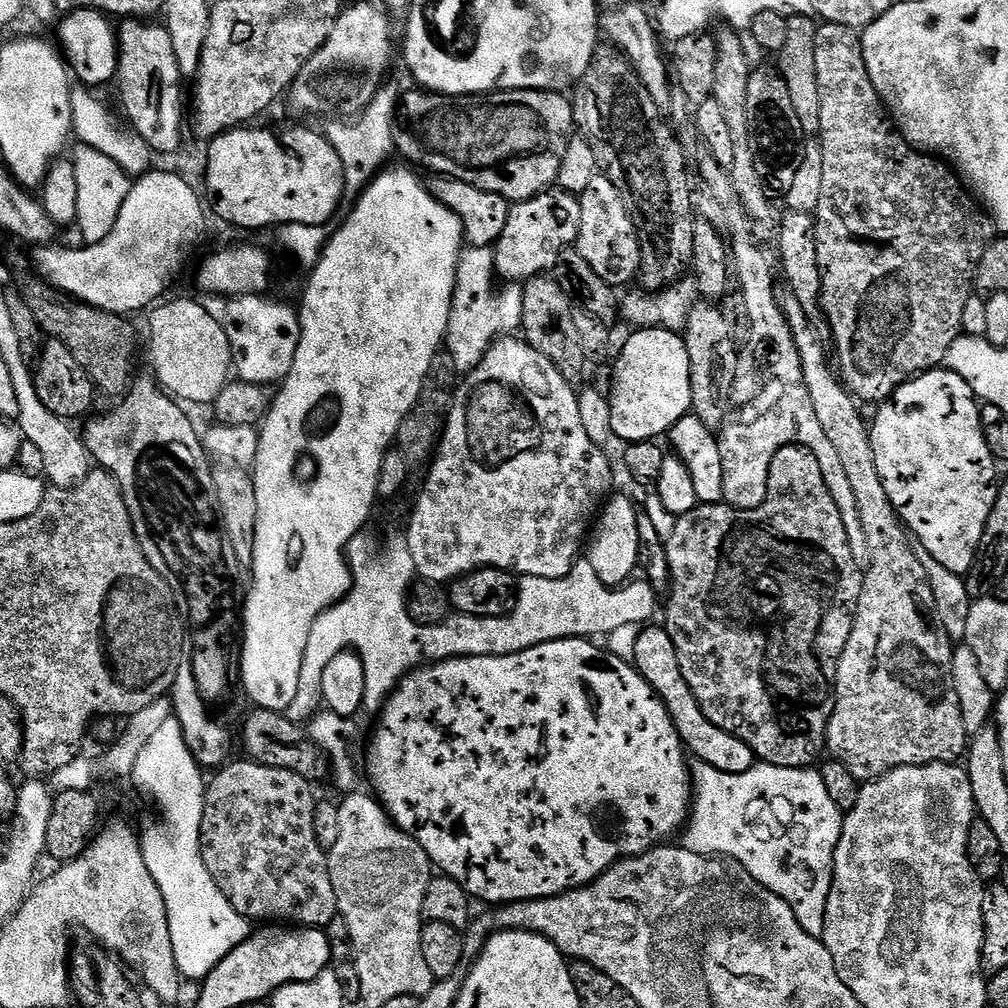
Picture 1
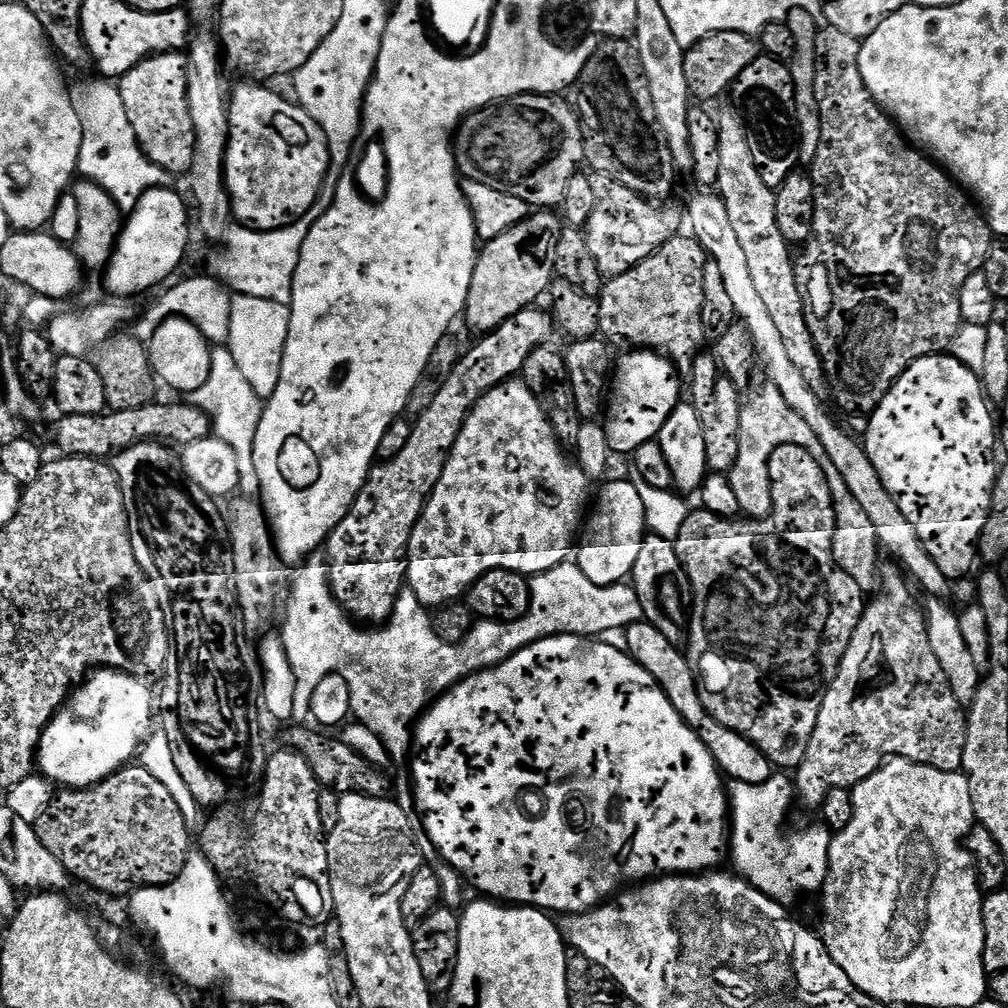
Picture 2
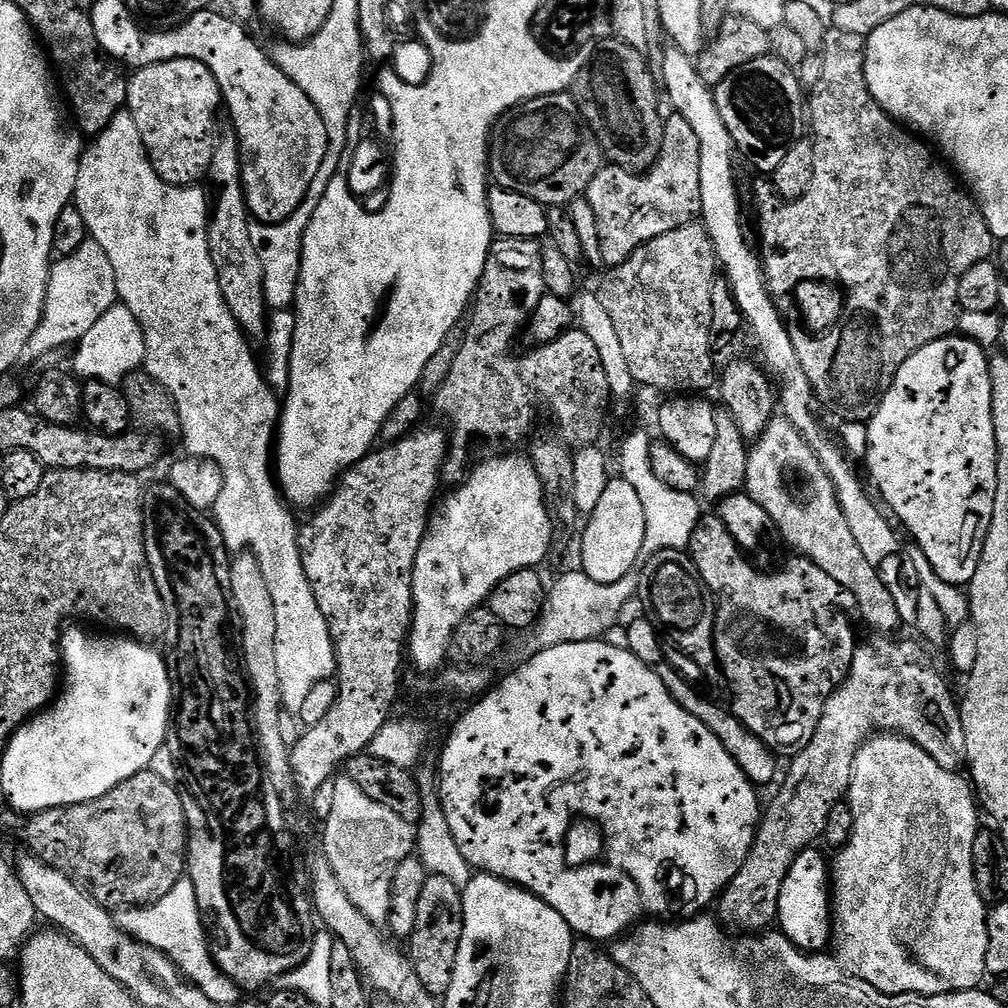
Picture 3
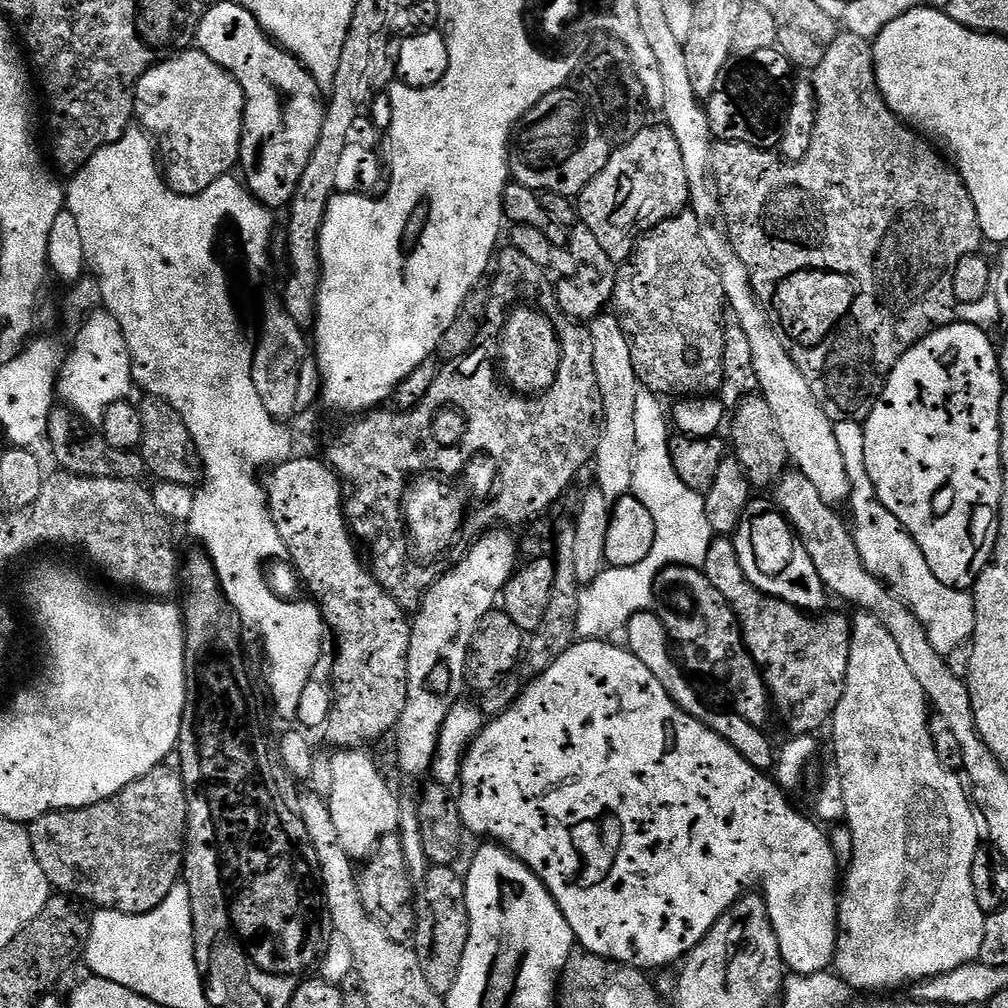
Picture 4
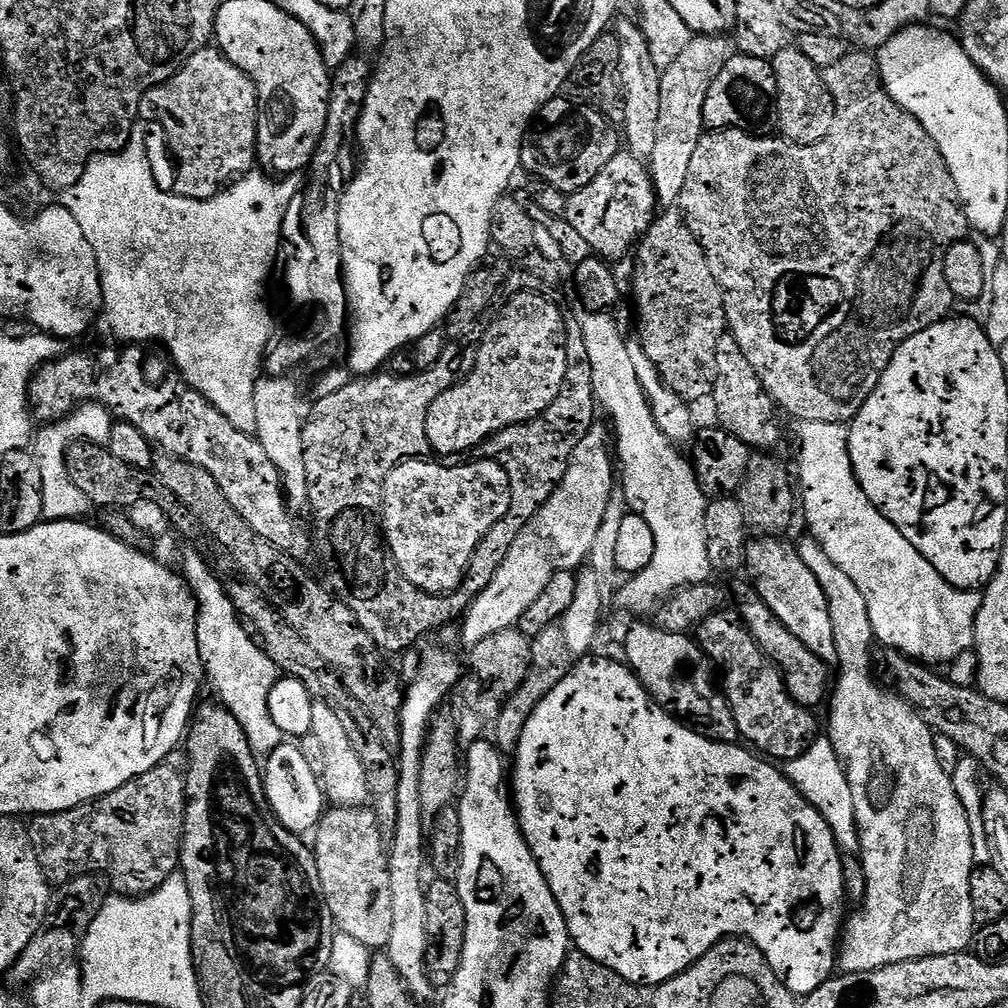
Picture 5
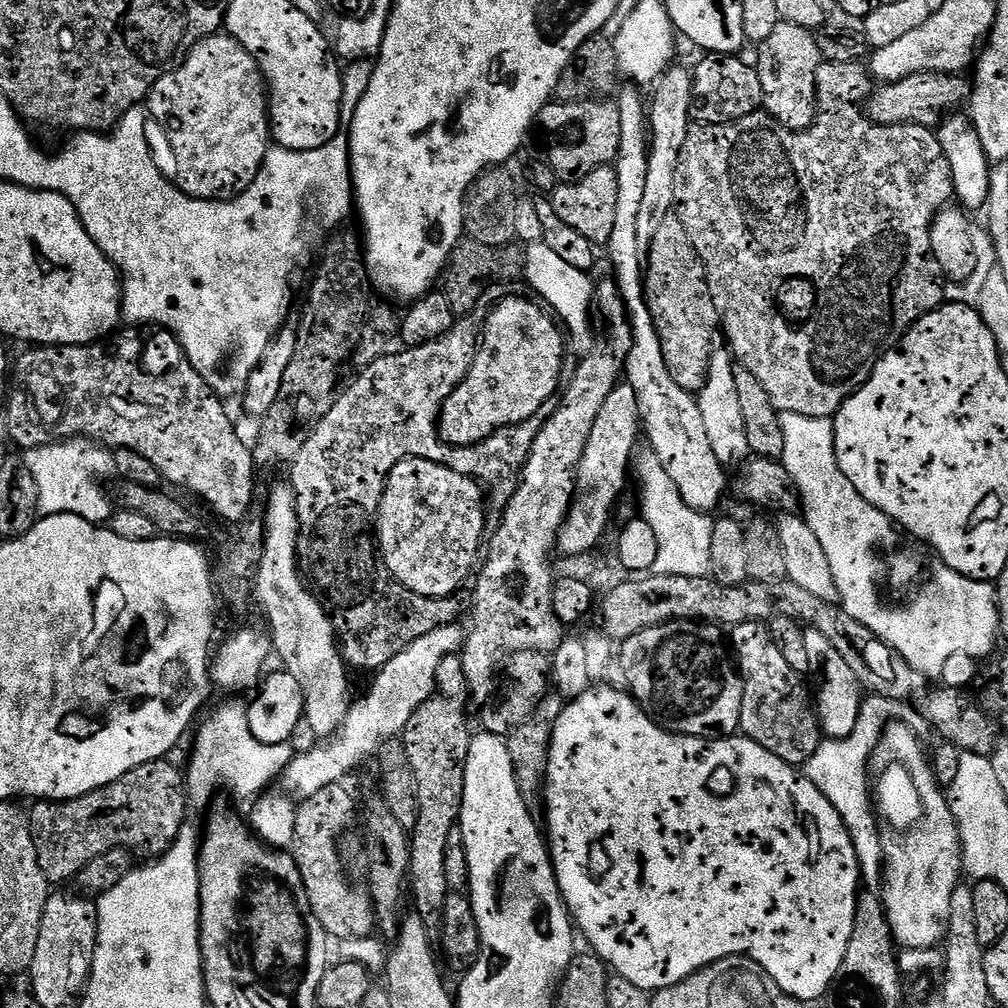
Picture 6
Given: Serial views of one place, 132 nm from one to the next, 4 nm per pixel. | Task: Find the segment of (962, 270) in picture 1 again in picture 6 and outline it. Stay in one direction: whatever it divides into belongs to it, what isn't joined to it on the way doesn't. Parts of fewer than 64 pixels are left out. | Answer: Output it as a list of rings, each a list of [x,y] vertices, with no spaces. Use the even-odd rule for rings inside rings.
[[[824,62],[821,63],[819,70],[816,71],[816,107],[818,115],[811,128],[804,132],[791,132],[786,126],[782,126],[777,120],[772,119],[767,112],[761,110],[755,112],[752,116],[747,116],[741,120],[732,120],[728,124],[701,124],[693,123],[686,134],[686,142],[682,146],[682,154],[678,154],[678,170],[674,170],[674,202],[676,203],[674,215],[686,226],[686,234],[690,234],[690,242],[698,254],[698,258],[704,263],[704,269],[708,275],[708,285],[714,306],[720,315],[722,332],[728,335],[727,347],[734,357],[735,363],[739,367],[750,370],[762,382],[766,394],[770,394],[770,402],[774,402],[776,411],[779,413],[789,412],[790,414],[802,414],[810,418],[832,418],[835,417],[836,411],[843,406],[846,398],[853,396],[860,387],[863,386],[870,378],[870,374],[876,368],[880,357],[888,351],[889,348],[895,348],[900,343],[901,338],[911,330],[919,320],[926,314],[930,314],[945,303],[944,288],[946,281],[944,273],[941,272],[938,262],[934,258],[934,250],[930,246],[930,230],[934,218],[949,207],[950,201],[954,196],[952,187],[952,171],[950,162],[940,145],[940,137],[931,128],[923,128],[917,124],[875,124],[869,120],[865,109],[862,105],[874,91],[874,80],[870,75],[869,69],[863,63],[857,62]]]

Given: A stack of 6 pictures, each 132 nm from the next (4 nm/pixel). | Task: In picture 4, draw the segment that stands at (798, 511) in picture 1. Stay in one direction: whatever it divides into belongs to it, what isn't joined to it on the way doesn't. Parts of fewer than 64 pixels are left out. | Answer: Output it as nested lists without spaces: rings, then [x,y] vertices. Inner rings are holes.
[[[727,536],[713,539],[702,571],[734,610],[744,644],[760,667],[771,703],[778,709],[779,719],[781,716],[788,723],[789,733],[819,733],[819,728],[831,721],[844,693],[852,645],[851,619],[847,615],[815,616],[758,591],[742,574],[736,547]]]

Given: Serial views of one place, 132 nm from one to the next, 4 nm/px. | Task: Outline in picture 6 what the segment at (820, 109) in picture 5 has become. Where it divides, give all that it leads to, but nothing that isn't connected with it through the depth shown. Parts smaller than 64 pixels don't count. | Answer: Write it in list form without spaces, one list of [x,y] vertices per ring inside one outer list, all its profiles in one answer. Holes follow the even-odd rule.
[[[780,23],[774,26],[770,38],[758,46],[760,52],[754,59],[758,82],[762,82],[763,111],[786,126],[791,132],[804,132],[817,118],[816,71],[822,63],[816,42],[816,32],[810,28]]]

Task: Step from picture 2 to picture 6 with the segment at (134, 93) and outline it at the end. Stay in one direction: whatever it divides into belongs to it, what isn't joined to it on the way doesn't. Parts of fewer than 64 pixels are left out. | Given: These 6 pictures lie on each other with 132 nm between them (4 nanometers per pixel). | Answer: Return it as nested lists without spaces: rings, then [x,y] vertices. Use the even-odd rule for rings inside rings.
[[[217,34],[215,36],[205,36],[188,51],[188,57],[170,74],[163,76],[160,81],[152,87],[148,93],[146,101],[148,115],[153,121],[160,123],[160,128],[164,131],[164,136],[168,139],[168,144],[172,147],[172,156],[176,159],[176,176],[174,183],[180,191],[188,196],[193,196],[195,200],[226,200],[230,201],[235,196],[241,196],[243,192],[258,178],[262,162],[266,158],[270,147],[270,117],[268,115],[268,96],[266,95],[266,81],[257,66],[256,60],[245,48],[227,34]]]

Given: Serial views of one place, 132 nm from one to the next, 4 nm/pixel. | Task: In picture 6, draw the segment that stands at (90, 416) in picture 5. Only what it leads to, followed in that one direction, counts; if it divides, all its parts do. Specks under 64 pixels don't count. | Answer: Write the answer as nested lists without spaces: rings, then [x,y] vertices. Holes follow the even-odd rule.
[[[77,438],[75,440],[58,440],[55,444],[47,444],[41,448],[29,448],[22,456],[24,465],[34,474],[34,483],[38,486],[38,506],[44,516],[54,514],[74,514],[78,518],[86,518],[91,524],[107,525],[112,519],[114,500],[104,493],[100,483],[116,476],[114,455],[109,449],[99,445],[94,440]]]

